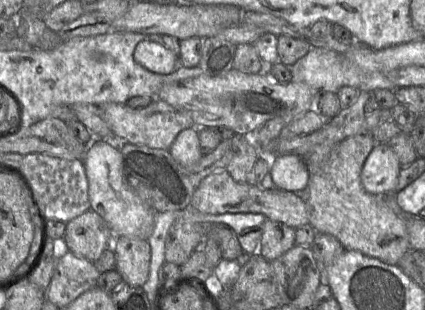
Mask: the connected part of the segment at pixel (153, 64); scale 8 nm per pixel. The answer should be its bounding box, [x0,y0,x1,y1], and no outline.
[133,40,180,74]

